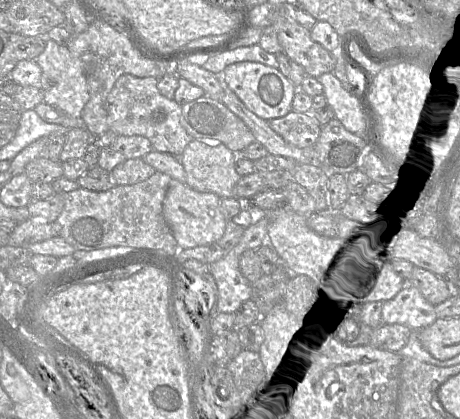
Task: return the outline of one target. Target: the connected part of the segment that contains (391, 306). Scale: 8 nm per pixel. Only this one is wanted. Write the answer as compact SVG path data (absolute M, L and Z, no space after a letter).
M403 284L392 297L380 301L381 323L400 324L412 331L431 325L436 319L435 306L411 284Z

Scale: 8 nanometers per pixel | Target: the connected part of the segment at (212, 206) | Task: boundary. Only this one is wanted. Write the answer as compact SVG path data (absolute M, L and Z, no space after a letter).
M172 179L163 201L163 217L179 250L217 243L224 235L227 220L220 210L221 198L214 193L198 192L186 183Z

